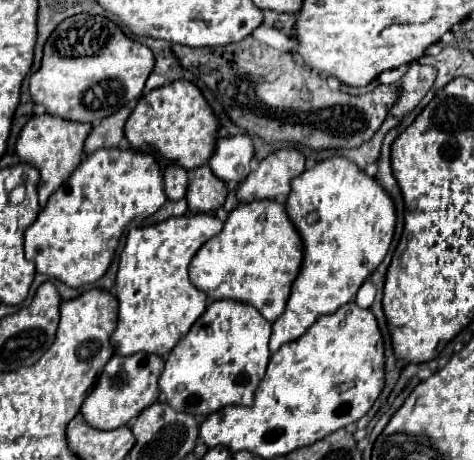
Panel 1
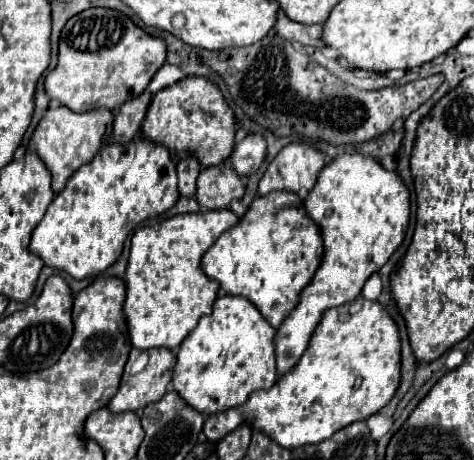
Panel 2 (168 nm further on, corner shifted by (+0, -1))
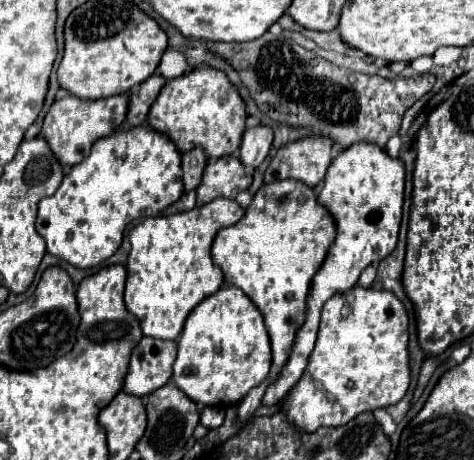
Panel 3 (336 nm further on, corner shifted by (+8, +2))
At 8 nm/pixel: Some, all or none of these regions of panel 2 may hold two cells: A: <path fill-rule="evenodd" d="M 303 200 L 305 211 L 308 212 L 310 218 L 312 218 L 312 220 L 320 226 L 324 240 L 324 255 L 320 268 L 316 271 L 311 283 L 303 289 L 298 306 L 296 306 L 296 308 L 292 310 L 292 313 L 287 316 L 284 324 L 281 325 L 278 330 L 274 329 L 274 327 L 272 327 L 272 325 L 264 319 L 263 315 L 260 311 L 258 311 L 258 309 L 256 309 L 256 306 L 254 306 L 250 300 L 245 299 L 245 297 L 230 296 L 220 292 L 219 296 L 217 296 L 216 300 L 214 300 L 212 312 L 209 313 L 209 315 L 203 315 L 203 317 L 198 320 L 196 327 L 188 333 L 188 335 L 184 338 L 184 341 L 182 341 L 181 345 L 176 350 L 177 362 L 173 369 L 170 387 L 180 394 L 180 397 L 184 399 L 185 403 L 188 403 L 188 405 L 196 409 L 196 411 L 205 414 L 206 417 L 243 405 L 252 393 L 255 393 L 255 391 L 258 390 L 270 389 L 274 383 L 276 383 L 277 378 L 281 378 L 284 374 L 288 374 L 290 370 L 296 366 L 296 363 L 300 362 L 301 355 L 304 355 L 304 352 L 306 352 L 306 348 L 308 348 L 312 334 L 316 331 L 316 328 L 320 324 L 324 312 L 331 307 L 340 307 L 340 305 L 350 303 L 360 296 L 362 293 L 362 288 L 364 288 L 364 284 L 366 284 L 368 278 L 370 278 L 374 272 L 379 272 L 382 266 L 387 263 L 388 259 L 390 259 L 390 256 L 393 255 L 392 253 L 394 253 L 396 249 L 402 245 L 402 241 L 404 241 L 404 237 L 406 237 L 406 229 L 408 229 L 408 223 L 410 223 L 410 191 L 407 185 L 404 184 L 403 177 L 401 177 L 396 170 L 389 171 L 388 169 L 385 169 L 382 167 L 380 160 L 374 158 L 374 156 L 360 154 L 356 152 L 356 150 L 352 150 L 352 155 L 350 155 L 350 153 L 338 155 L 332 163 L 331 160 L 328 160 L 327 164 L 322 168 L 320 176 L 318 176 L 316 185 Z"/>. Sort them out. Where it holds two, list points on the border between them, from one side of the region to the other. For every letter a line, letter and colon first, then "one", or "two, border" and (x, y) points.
A: two, border (277, 330), (274, 335), (274, 357), (277, 377)

